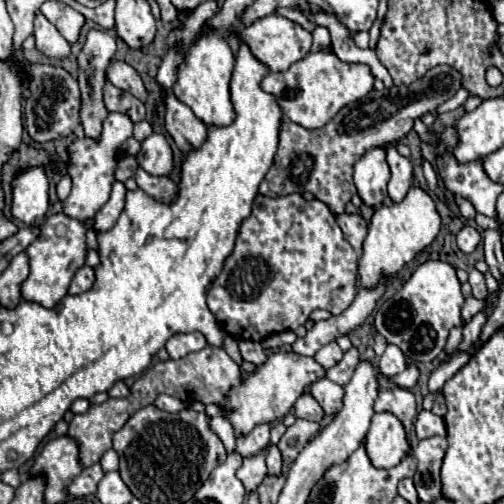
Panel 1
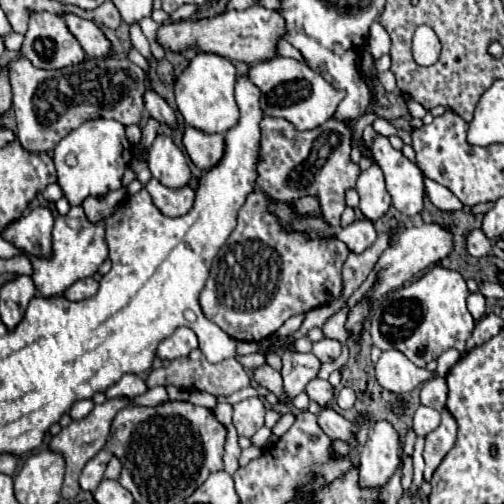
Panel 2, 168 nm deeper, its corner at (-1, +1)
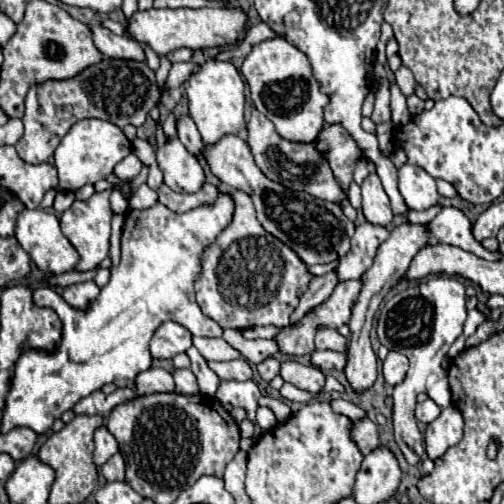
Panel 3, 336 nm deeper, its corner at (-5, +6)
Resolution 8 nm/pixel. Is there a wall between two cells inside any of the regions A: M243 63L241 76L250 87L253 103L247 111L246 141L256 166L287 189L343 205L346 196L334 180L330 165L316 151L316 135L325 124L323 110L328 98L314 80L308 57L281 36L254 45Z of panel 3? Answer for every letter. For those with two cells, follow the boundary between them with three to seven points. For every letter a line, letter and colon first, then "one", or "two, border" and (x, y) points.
A: two, border (252, 107), (261, 112), (272, 123), (275, 132), (279, 136), (292, 142), (314, 142)

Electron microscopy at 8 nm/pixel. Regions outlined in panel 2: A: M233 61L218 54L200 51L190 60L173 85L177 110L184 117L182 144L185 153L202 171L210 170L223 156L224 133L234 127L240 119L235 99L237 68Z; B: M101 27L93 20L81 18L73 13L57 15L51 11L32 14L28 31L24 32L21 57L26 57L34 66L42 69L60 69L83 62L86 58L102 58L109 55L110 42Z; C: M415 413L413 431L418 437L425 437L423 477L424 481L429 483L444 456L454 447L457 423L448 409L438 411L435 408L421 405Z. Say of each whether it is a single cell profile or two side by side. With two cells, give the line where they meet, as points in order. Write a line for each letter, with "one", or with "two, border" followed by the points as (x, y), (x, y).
A: two, border (185, 124), (187, 123), (207, 133), (218, 132), (223, 134)
B: two, border (60, 15), (59, 17), (65, 24), (65, 27), (78, 42), (86, 57)
C: two, border (441, 411), (438, 425), (424, 436)

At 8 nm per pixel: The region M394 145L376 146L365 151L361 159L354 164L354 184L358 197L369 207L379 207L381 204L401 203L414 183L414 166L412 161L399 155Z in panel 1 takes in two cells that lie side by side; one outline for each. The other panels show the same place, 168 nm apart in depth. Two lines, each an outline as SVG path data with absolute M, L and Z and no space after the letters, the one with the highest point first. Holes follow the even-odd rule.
M394 145L385 147L386 160L390 168L388 181L389 203L401 203L414 183L414 166L412 161L399 155Z
M376 146L365 151L354 164L354 184L358 197L369 207L379 207L388 201L390 168L385 147Z

